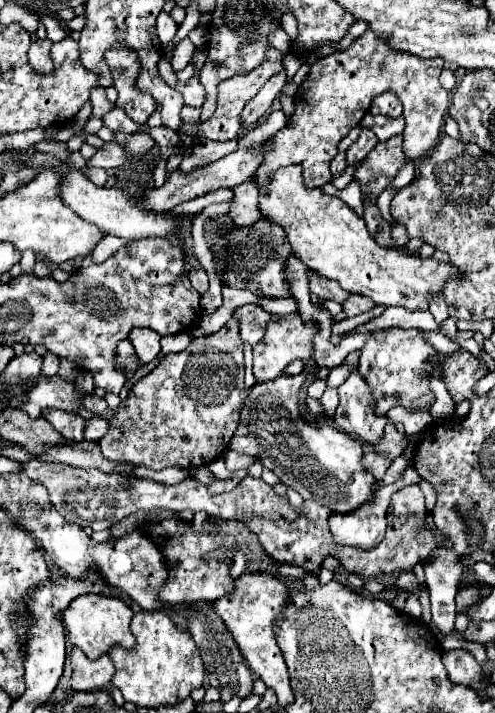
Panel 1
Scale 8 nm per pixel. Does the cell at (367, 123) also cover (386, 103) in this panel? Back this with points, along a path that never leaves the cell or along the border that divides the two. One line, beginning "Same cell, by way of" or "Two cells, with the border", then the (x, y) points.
Two cells, with the border (369, 112), (375, 116), (385, 115), (386, 117), (390, 117), (390, 119), (398, 119), (398, 117), (403, 116)

